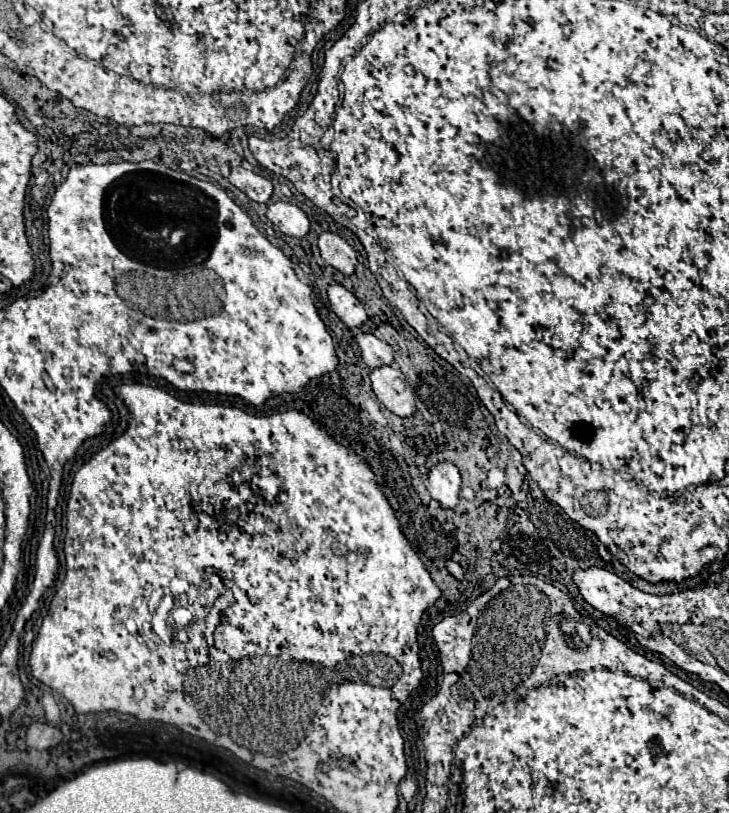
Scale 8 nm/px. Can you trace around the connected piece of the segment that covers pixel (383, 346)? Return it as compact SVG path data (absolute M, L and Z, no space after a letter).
M359 333L355 337L361 357L367 367L375 369L379 365L391 365L393 363L393 349L387 341L377 339L373 333Z

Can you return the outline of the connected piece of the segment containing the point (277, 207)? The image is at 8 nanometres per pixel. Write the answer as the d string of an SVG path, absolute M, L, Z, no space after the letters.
M269 203L267 209L267 219L283 233L289 237L305 237L309 233L309 219L307 215L291 203Z

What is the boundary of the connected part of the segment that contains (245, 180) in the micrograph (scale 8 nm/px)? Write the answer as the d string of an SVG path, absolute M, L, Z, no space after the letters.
M243 167L231 169L229 181L231 181L239 191L243 191L249 199L253 199L253 201L257 201L257 203L267 203L269 197L271 197L271 193L273 193L271 181L267 181L265 177L253 173L253 171L247 171L247 169L243 169Z

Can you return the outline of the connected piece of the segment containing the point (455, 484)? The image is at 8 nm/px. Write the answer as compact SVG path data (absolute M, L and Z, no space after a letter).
M441 461L429 471L429 493L435 501L439 501L443 507L453 509L457 505L461 475L459 469L451 461Z

